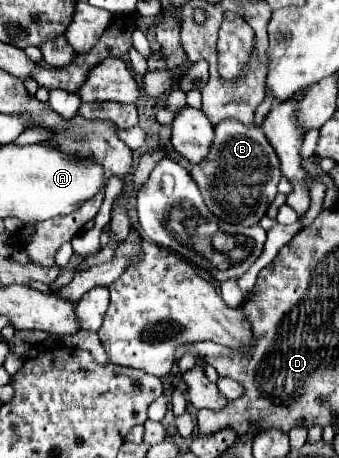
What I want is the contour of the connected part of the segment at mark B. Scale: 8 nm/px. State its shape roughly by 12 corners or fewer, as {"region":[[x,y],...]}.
{"region":[[216,125],[190,175],[208,209],[252,227],[278,193],[260,127]]}

